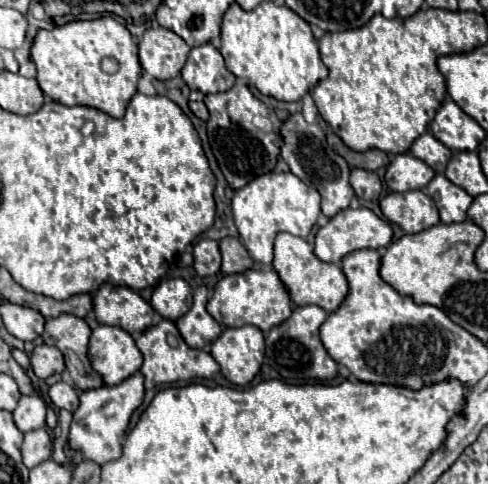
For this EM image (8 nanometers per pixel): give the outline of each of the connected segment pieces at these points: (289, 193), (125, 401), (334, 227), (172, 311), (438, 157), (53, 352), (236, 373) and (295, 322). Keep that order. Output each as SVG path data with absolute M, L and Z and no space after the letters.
M270 172L236 190L232 198L232 212L234 224L252 260L260 264L272 264L272 246L278 232L288 232L300 238L306 238L310 234L320 214L320 194L316 188L304 184L292 172Z
M140 372L132 374L124 382L116 386L102 386L98 390L88 390L80 394L80 406L72 414L70 424L70 446L80 450L88 460L96 464L104 464L108 460L120 458L122 454L122 438L130 424L130 416L144 402L144 376Z
M346 208L342 212L338 212L334 218L328 220L328 224L324 228L318 230L316 234L316 244L314 244L314 254L324 260L324 262L334 262L340 264L340 260L344 260L344 256L348 256L348 252L356 252L362 248L386 248L392 242L392 228L386 220L378 218L372 210L368 208Z
M182 278L162 280L152 294L150 304L166 320L178 320L192 308L192 290Z
M430 132L422 134L410 148L410 154L414 154L416 158L424 160L432 170L436 170L436 174L444 174L448 160L452 158L452 150L446 148L440 140L436 140Z
M40 344L34 348L34 352L30 356L30 364L32 364L34 374L42 380L46 380L52 374L62 374L66 370L62 352L48 344Z
M242 326L242 328L228 328L222 336L212 344L212 358L220 364L220 372L236 386L244 386L252 382L258 374L262 360L264 360L264 336L256 326Z
M296 306L292 316L266 336L266 364L272 366L288 384L308 384L316 380L332 380L338 376L338 364L320 344L320 324L328 314L320 306Z

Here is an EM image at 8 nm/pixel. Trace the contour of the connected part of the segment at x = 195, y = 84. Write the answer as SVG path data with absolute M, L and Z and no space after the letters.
M202 44L190 50L182 68L182 78L190 90L200 90L202 94L226 92L236 80L236 76L224 66L218 48L212 44Z

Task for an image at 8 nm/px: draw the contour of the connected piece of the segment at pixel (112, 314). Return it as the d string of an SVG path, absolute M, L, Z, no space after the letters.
M102 284L94 294L94 314L100 324L120 326L130 334L142 334L152 326L152 306L134 290Z

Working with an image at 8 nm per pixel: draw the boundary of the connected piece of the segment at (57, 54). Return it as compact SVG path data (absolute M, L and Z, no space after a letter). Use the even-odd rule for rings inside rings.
M98 18L84 22L68 22L52 30L38 30L32 46L32 62L38 68L38 84L46 96L64 106L92 106L112 118L122 118L126 106L136 94L142 76L138 46L132 34L114 18ZM104 58L116 58L120 68L108 74L100 68Z

